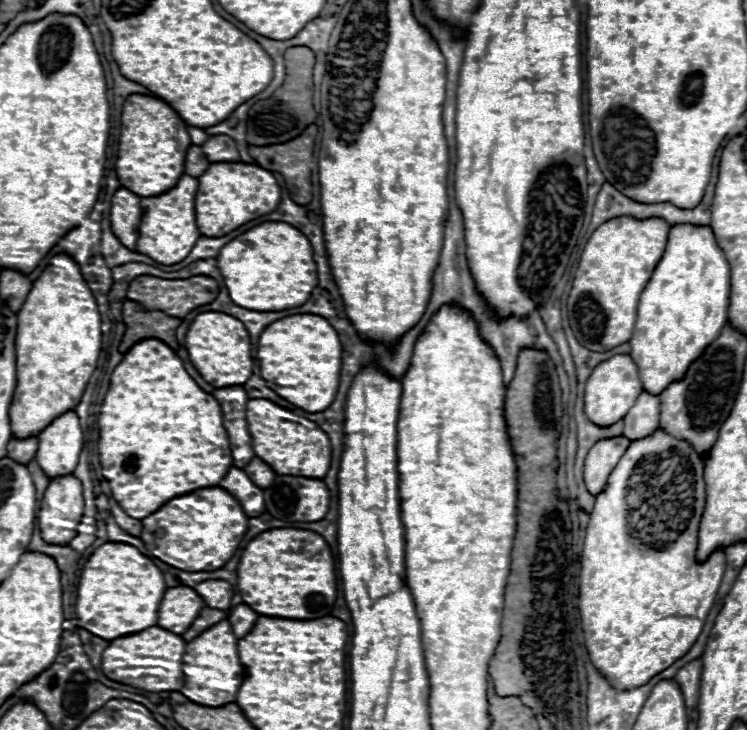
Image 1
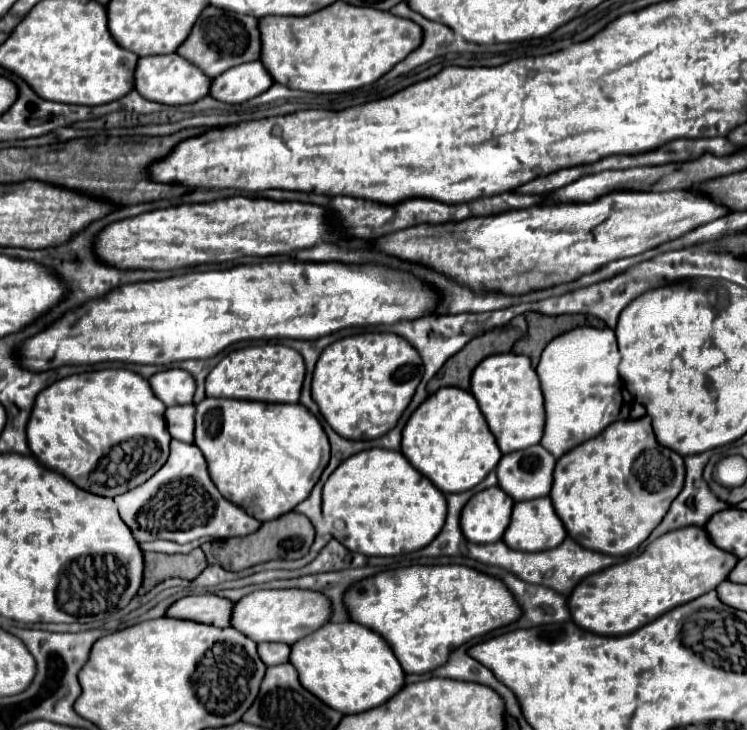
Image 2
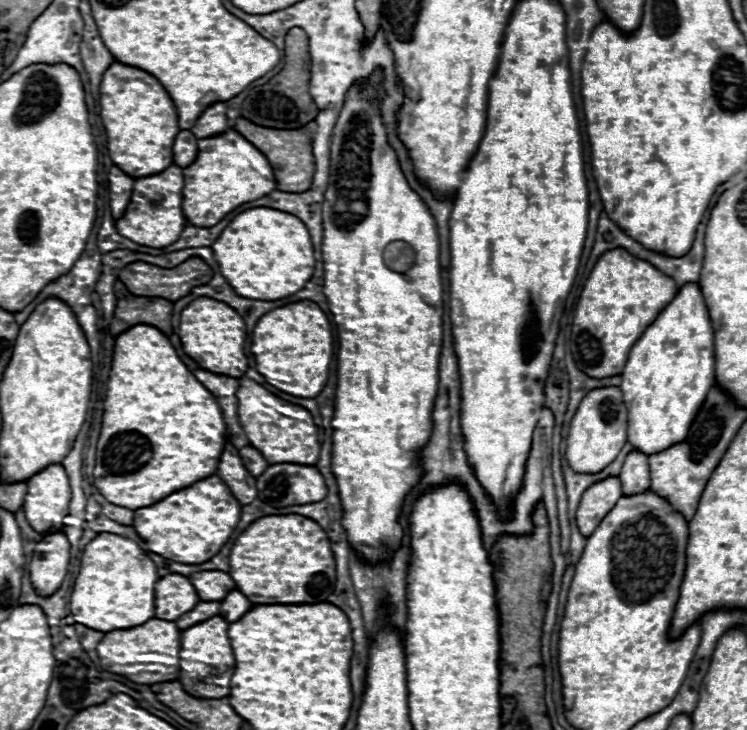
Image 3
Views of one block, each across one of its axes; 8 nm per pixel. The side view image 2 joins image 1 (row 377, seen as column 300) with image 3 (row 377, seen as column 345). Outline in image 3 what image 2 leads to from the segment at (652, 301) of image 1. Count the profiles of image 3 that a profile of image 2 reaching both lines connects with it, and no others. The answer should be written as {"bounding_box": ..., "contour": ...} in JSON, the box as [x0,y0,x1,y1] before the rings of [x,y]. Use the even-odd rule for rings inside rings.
{"bounding_box":[622,282,714,456],"contour":[[[688,282],[678,288],[666,308],[656,316],[656,320],[644,330],[640,340],[632,346],[628,362],[622,372],[622,392],[624,404],[628,408],[628,442],[634,448],[640,448],[648,456],[660,452],[676,442],[682,442],[688,436],[688,428],[714,382],[714,330],[698,282]]]}

